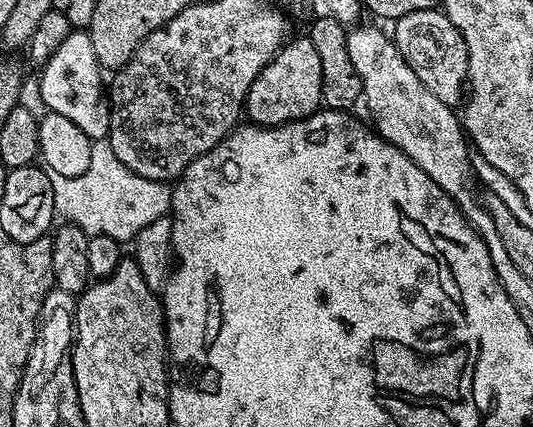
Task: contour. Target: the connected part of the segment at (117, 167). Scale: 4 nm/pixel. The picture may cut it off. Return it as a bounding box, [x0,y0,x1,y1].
[48,140,172,243]

